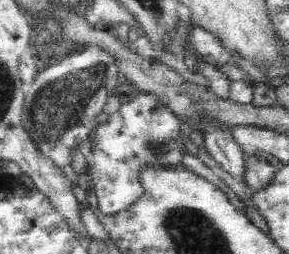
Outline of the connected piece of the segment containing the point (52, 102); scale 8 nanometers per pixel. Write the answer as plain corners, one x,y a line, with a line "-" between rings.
90,44
79,53
72,53
59,63
41,69
33,84
26,87
21,109
21,124
41,154
51,158
55,166
69,170
71,149
80,143
87,151
89,132
99,123
96,117
105,107
105,99
119,81
117,60
99,44

